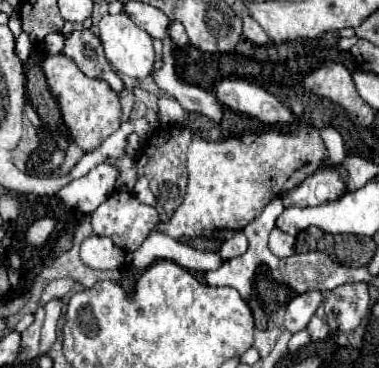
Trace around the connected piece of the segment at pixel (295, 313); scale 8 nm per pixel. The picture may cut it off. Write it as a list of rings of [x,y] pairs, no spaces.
[[[312,290],[306,294],[300,294],[296,298],[292,298],[292,302],[288,304],[286,316],[284,316],[284,328],[288,332],[300,332],[308,326],[310,318],[316,314],[316,308],[322,302],[322,292]]]

